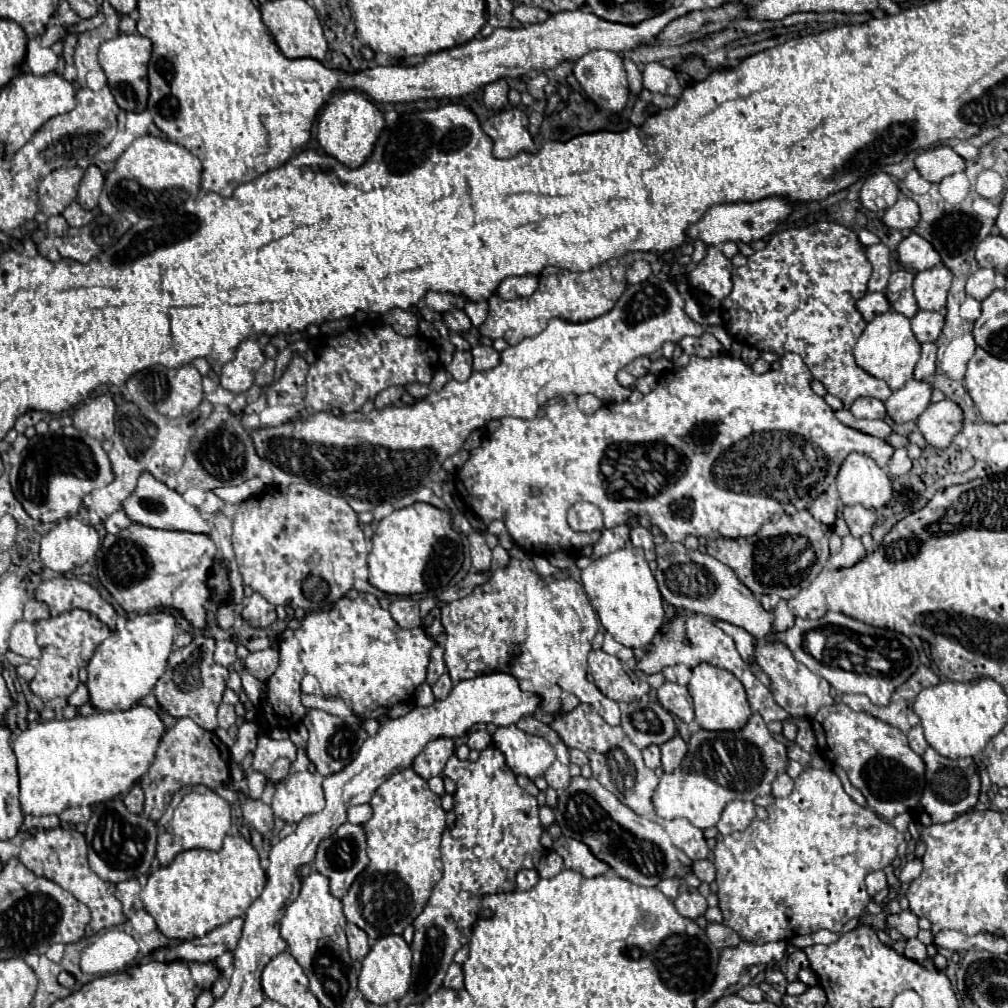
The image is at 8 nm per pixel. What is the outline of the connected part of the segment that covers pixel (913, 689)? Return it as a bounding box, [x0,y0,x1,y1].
[843,666,937,732]

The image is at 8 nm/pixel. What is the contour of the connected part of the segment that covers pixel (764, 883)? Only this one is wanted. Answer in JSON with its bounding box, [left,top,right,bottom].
[713,768,903,942]

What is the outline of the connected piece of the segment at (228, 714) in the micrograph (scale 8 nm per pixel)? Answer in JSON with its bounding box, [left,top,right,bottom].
[219,704,237,730]

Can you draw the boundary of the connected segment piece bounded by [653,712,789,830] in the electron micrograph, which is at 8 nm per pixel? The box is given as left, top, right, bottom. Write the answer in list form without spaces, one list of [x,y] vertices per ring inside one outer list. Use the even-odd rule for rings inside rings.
[[[755,712],[737,732],[699,730],[689,738],[689,750],[681,766],[671,774],[661,776],[653,796],[655,810],[665,820],[687,818],[701,830],[711,828],[719,822],[723,808],[731,800],[755,800],[757,796],[767,796],[775,774],[785,772],[787,762],[787,748],[773,738],[763,718]]]

